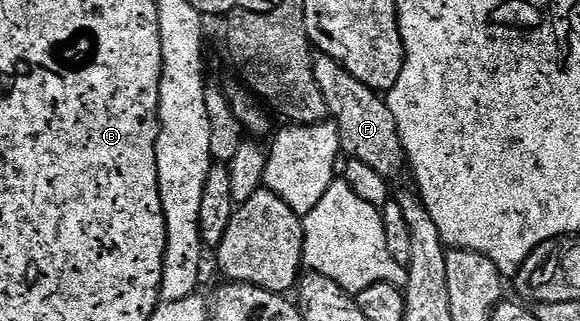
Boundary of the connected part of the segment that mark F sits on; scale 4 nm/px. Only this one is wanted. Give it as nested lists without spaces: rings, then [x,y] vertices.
[[[328,54],[314,55],[313,76],[325,104],[330,121],[335,122],[340,132],[340,148],[344,155],[356,158],[363,166],[368,166],[379,178],[399,178],[405,174],[408,165],[403,141],[397,128],[393,112],[389,112],[386,101],[376,91],[369,89],[357,76],[353,76],[337,60]]]

